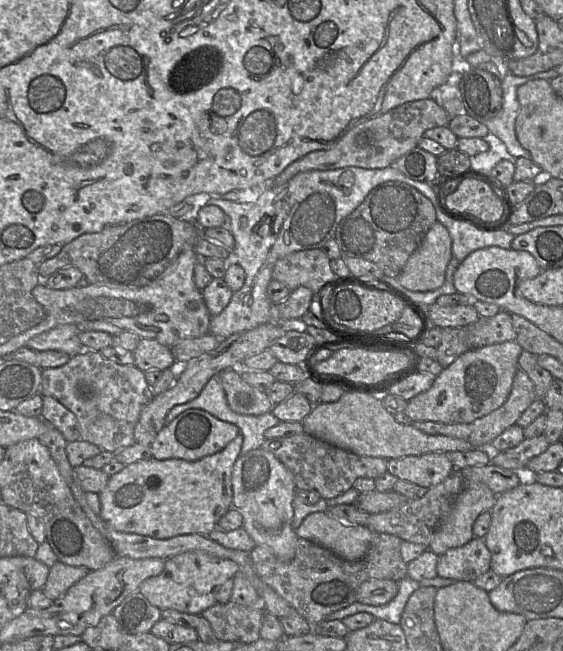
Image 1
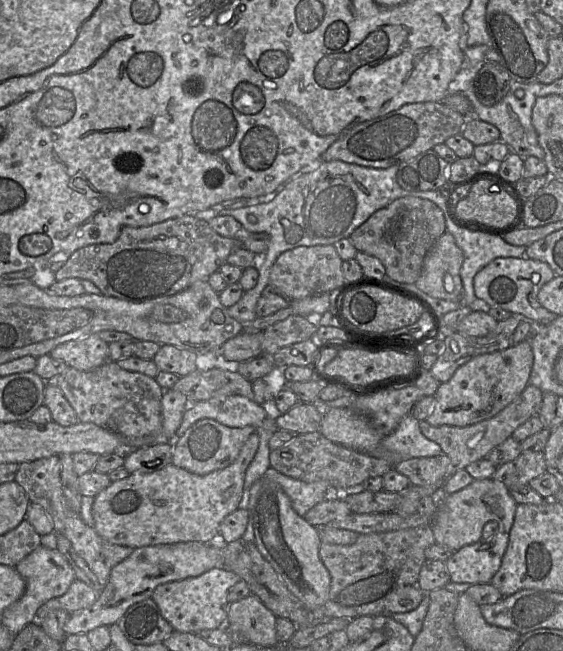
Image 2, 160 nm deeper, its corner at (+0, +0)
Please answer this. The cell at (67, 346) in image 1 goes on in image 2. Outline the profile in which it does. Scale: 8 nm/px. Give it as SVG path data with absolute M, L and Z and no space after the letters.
M98 334L62 343L49 354L80 371L90 371L110 361L109 343Z

